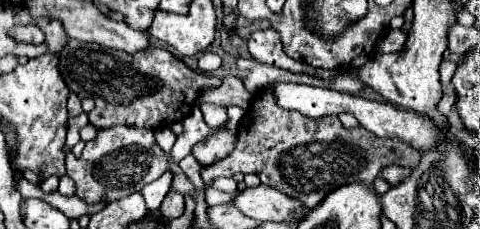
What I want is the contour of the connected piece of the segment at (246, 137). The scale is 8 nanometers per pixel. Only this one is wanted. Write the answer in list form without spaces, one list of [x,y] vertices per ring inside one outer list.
[[[257,91],[237,129],[233,153],[201,169],[201,179],[211,185],[217,177],[235,173],[255,173],[263,185],[275,187],[289,197],[303,201],[309,209],[317,207],[333,189],[349,183],[371,183],[385,165],[415,165],[419,153],[401,139],[381,139],[363,127],[345,129],[335,115],[319,119],[305,117],[297,111],[285,111],[277,105],[271,91]]]

